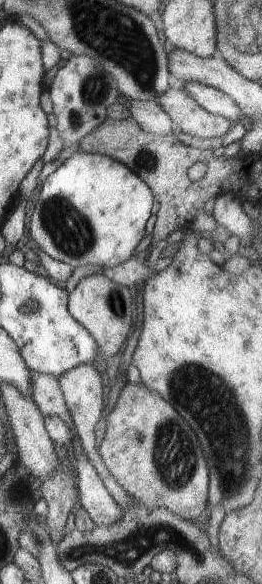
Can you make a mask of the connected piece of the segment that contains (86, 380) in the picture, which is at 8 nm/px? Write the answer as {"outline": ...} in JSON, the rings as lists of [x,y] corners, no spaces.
{"outline":[[[80,363],[80,365],[76,365],[76,367],[68,369],[68,371],[64,371],[56,381],[58,383],[58,389],[60,389],[60,393],[62,393],[66,409],[68,409],[70,417],[72,418],[74,430],[80,439],[82,451],[86,454],[87,461],[94,467],[96,474],[102,481],[104,487],[106,487],[106,491],[108,491],[110,497],[114,499],[116,505],[121,508],[132,506],[134,500],[126,495],[126,492],[122,490],[116,481],[114,481],[114,478],[108,473],[94,444],[96,443],[96,439],[94,438],[95,425],[102,413],[102,383],[100,381],[100,375],[98,375],[92,365]]]}

